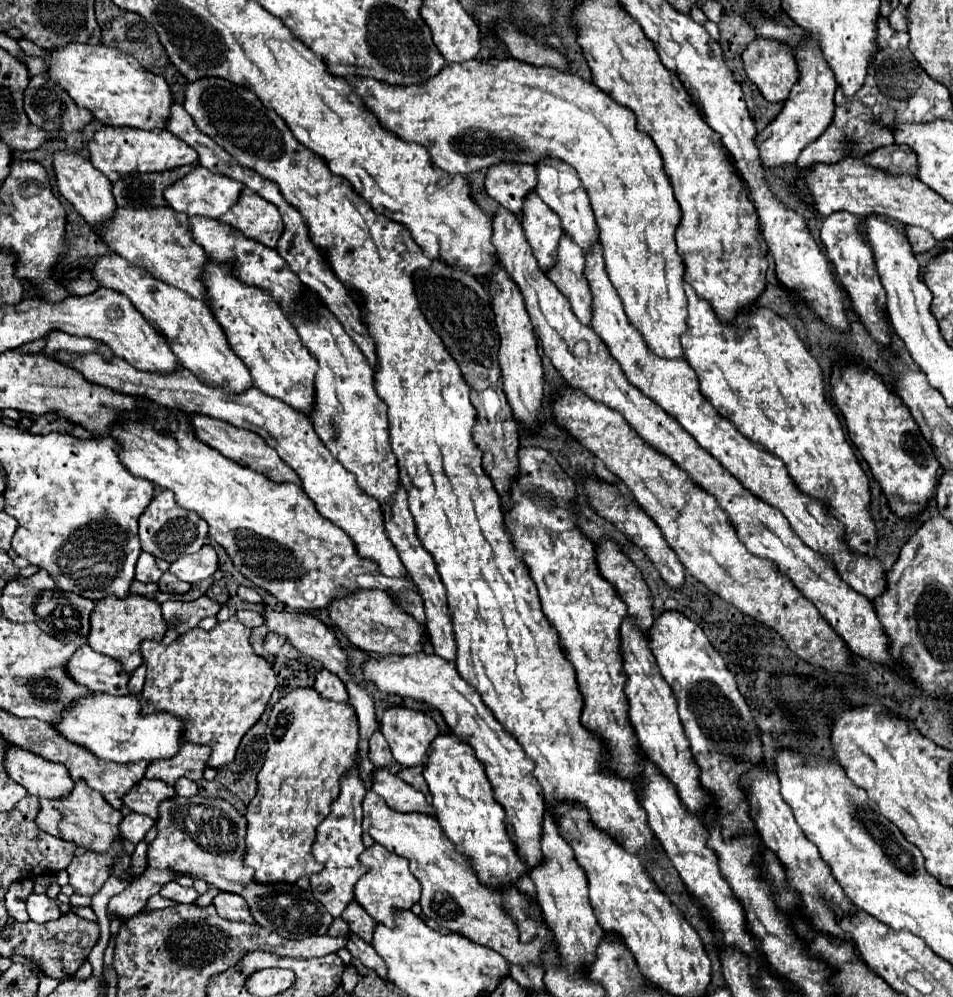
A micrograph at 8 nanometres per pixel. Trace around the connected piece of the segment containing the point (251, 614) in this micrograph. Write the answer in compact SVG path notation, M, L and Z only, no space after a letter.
M238 610L238 612L236 612L236 618L238 618L244 626L248 626L248 628L254 628L254 626L262 626L262 624L264 624L262 614L258 614L258 612L254 612L254 610Z

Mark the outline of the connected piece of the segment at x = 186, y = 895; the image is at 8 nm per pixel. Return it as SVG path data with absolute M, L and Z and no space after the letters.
M174 882L174 886L166 886L166 898L174 900L174 902L196 902L198 896L200 894L194 888L184 888L176 882Z

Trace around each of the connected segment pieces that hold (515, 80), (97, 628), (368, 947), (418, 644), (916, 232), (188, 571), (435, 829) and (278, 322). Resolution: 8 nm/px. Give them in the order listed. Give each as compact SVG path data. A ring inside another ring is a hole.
M504 58L504 60L468 60L468 62L460 62L460 64L446 64L434 78L428 78L424 84L412 84L412 86L392 86L392 84L386 84L386 82L380 82L380 80L372 80L372 78L360 78L360 76L346 76L346 82L350 82L350 86L356 86L356 92L360 94L360 98L364 100L364 104L368 106L368 110L374 112L374 116L378 118L378 122L390 130L392 134L396 134L398 138L406 140L406 142L416 142L424 148L428 148L430 156L432 156L432 162L450 172L450 174L470 174L474 170L486 170L488 166L492 164L498 164L498 162L530 162L530 164L536 164L540 158L544 156L552 156L552 158L560 158L564 162L568 162L570 166L576 168L580 180L582 180L582 186L586 188L588 196L590 196L590 204L592 204L592 210L596 214L596 222L598 222L598 230L600 230L600 242L602 242L602 248L604 248L604 260L606 260L606 272L608 272L608 278L610 282L614 284L622 304L624 304L624 310L626 310L626 316L628 316L628 322L642 334L648 350L660 358L684 358L684 348L680 344L680 336L684 334L684 330L688 330L686 326L686 306L688 306L688 298L686 298L686 292L684 292L684 262L678 254L678 248L676 248L676 240L674 240L674 230L676 226L680 224L680 206L674 198L674 192L672 192L672 186L670 186L670 180L666 176L666 172L662 170L662 158L660 158L660 152L656 150L656 144L652 142L652 138L648 138L648 134L636 130L636 118L632 114L632 110L628 110L626 106L620 106L618 102L614 102L612 98L608 98L608 94L604 94L598 86L578 78L576 74L570 74L570 72L562 72L562 70L556 70L556 68L550 68L550 66L532 66L528 62L522 62L522 60L516 60L516 58Z
M130 594L124 600L106 596L92 610L88 644L92 650L118 660L122 668L128 674L132 674L132 670L136 670L136 666L142 664L140 642L142 640L162 640L164 634L166 634L166 622L162 620L162 610L156 600L146 598L146 596L136 596L136 594Z
M348 934L348 942L346 942L346 948L350 950L350 954L354 956L354 958L358 958L364 966L368 966L368 968L372 968L372 970L376 970L378 972L378 976L380 978L386 978L386 970L384 970L384 960L376 954L376 950L372 948L372 944L368 944L368 942L364 942L360 936L356 936L356 934Z
M356 590L356 594L334 598L328 614L330 622L360 650L376 654L414 654L422 650L424 628L406 614L386 590Z
M908 226L908 228L906 228L906 234L908 234L908 240L910 240L912 250L914 250L916 254L920 254L920 252L928 252L928 250L932 250L934 244L936 244L934 236L932 236L928 230L924 230L924 228Z
M202 546L196 554L180 556L176 562L170 564L170 572L190 584L202 582L204 578L210 578L218 568L218 556L212 546Z
M372 790L366 792L366 798L362 800L362 810L364 810L362 830L370 834L374 842L384 844L390 852L410 860L410 872L416 876L416 880L422 886L420 906L424 916L436 920L440 926L448 930L454 930L470 938L476 944L496 950L512 964L528 966L540 960L540 950L546 948L544 946L546 942L540 938L528 944L520 942L518 930L512 918L504 912L500 896L478 882L470 862L454 850L454 846L442 834L442 828L434 816L420 814L420 812L410 812L410 814L396 812L388 808L388 804Z
M208 262L204 284L208 288L208 306L224 328L232 350L248 366L254 386L264 394L278 398L290 404L294 410L310 416L310 412L314 410L314 374L318 362L302 346L296 328L280 310L280 306L276 306L276 302L266 292L260 292L258 288L246 286L236 280L230 274L228 264L220 266L216 262Z

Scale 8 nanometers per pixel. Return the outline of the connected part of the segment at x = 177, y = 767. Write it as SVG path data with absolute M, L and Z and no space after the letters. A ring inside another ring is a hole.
M182 744L178 754L160 760L160 762L150 762L146 770L146 778L158 778L168 782L168 786L174 786L174 782L182 776L188 780L202 780L202 772L206 768L206 762L210 758L210 748L208 746L196 746L196 744Z

